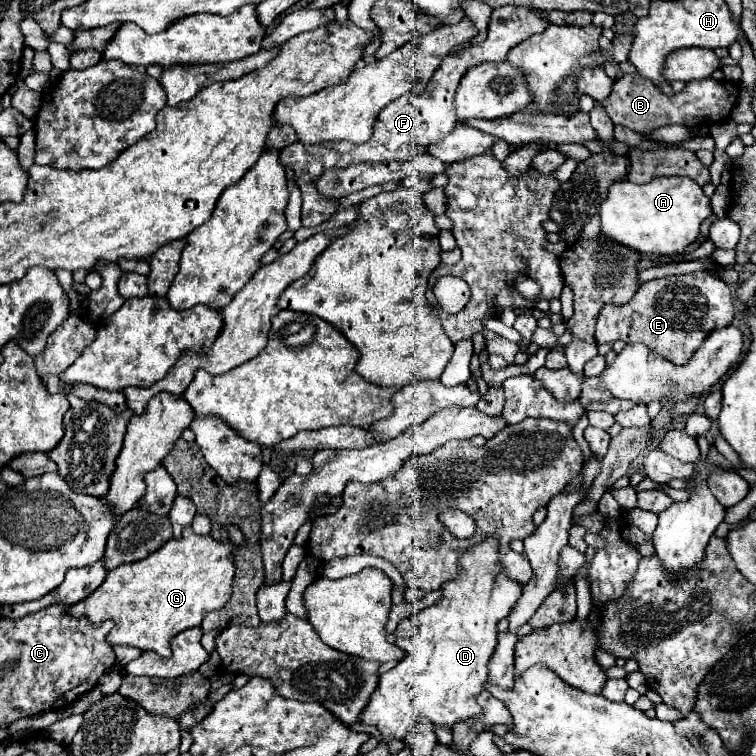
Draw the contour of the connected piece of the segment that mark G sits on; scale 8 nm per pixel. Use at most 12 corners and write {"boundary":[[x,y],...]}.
{"boundary":[[188,526],[70,608],[168,658],[230,600],[230,552]]}

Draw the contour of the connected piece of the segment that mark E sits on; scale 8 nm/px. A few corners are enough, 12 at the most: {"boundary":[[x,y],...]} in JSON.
{"boundary":[[708,272],[644,282],[606,304],[596,342],[640,342],[686,364],[732,324]]}

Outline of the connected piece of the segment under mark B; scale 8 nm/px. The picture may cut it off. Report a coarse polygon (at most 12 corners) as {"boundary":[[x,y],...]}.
{"boundary":[[626,74],[602,104],[614,124],[650,134],[730,118],[736,94],[714,78],[664,94]]}

